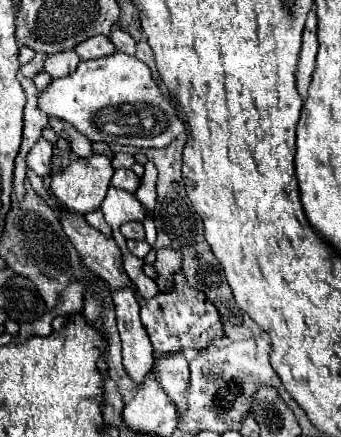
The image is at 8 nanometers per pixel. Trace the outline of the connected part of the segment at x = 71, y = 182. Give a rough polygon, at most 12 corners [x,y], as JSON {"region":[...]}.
{"region":[[105,154],[73,160],[51,178],[53,196],[87,214],[101,206],[111,176]]}

